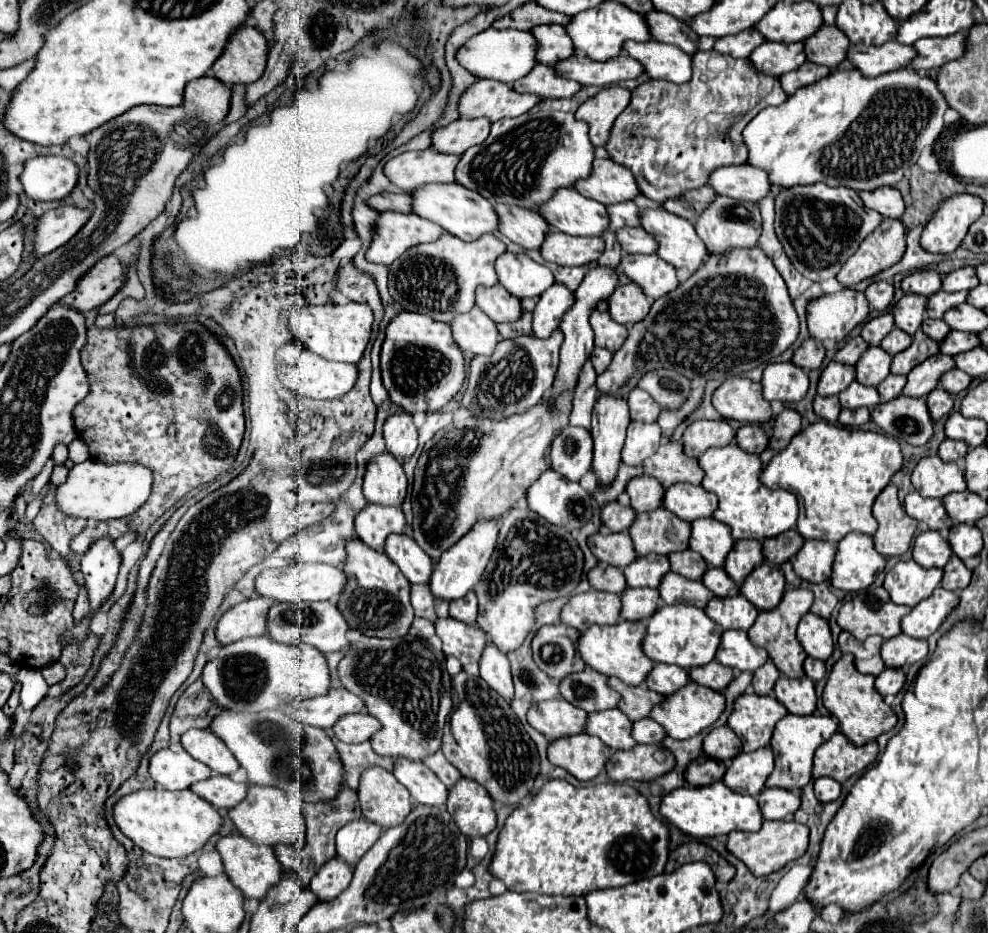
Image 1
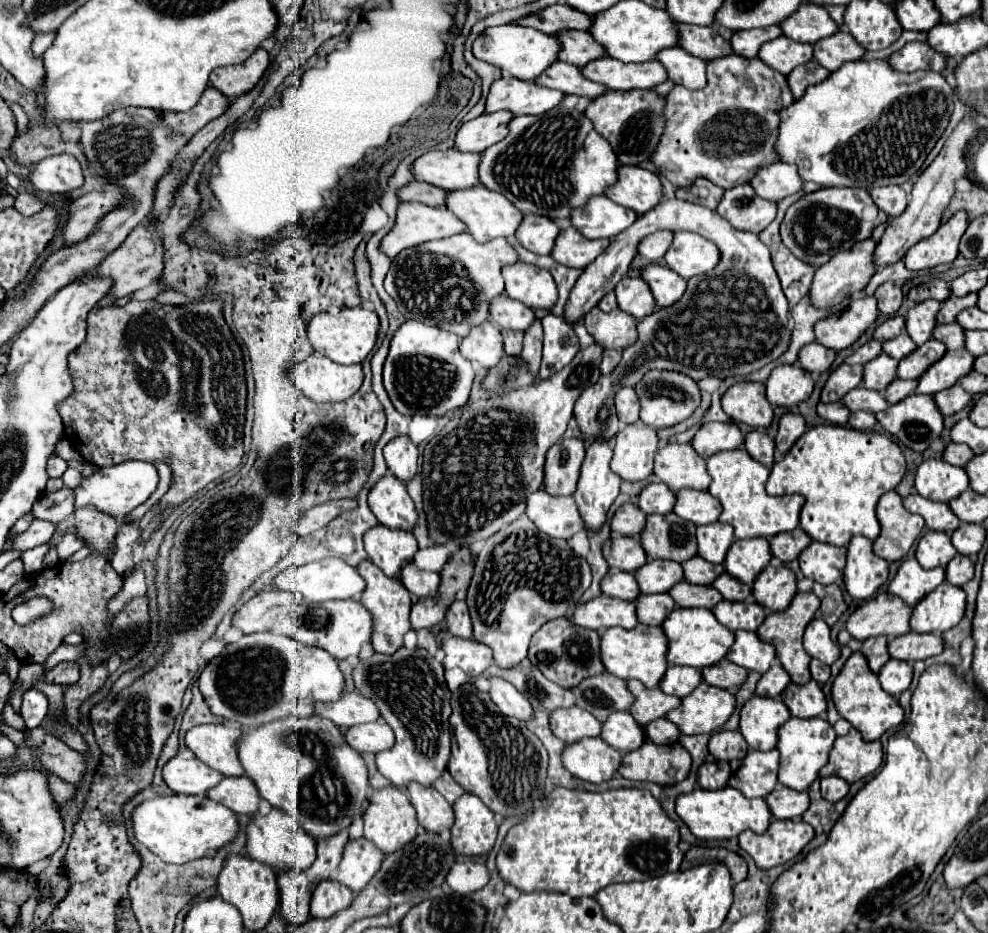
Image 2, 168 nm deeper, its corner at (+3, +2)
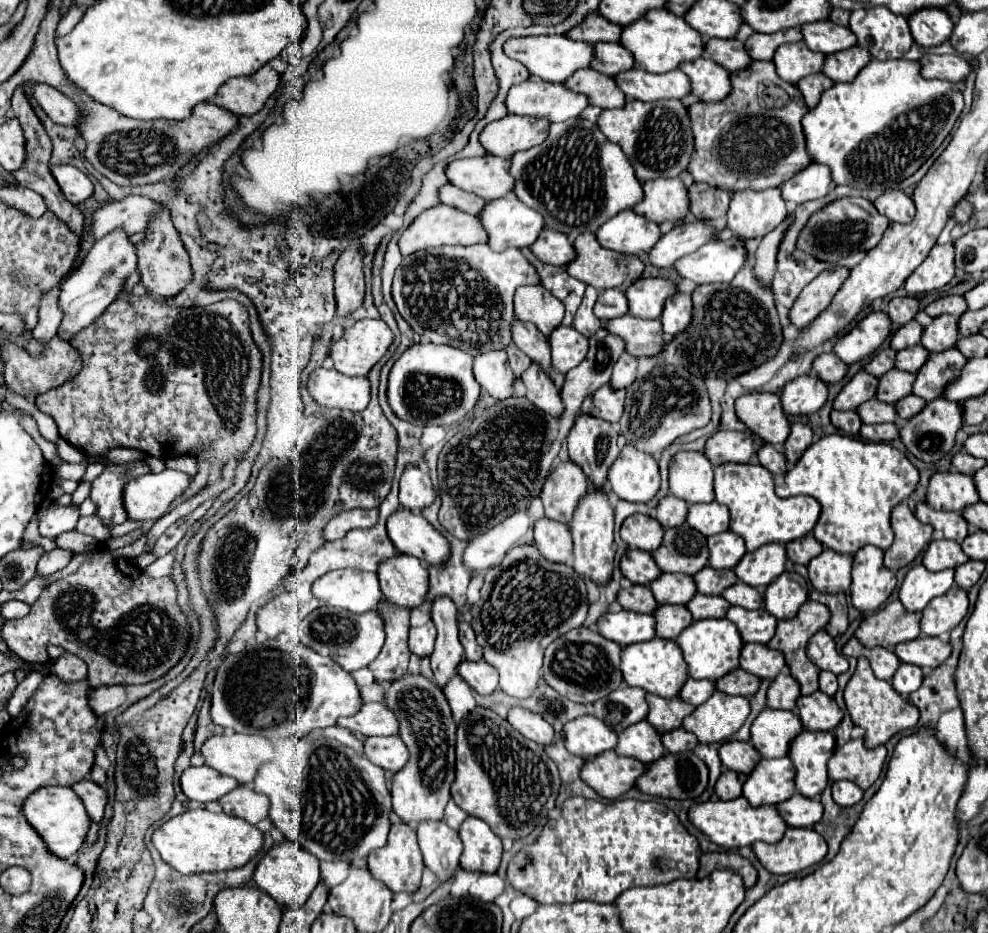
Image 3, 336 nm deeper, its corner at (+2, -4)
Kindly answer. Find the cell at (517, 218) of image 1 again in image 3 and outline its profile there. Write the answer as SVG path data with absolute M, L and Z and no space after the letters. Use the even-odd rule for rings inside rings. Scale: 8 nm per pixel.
M549 230L541 232L541 236L537 238L537 244L533 244L531 250L541 262L553 264L553 266L567 266L577 256L573 244L565 234L549 232Z

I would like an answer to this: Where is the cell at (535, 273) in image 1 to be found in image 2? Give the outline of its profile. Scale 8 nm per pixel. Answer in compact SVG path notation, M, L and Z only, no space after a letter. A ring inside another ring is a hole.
M516 262L504 266L502 276L506 280L506 294L528 308L550 308L556 302L556 282L548 270Z

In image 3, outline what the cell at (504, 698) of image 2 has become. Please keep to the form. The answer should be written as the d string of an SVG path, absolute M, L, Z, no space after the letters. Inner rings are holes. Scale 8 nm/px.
M515 708L509 712L507 716L509 724L521 732L527 740L533 740L541 746L551 746L555 742L555 732L553 732L553 726L549 722L545 722L541 716L529 712L529 710L523 710L523 708Z

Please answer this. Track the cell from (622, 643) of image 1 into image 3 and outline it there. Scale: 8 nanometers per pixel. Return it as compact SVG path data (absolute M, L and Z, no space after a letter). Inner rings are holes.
M663 638L649 640L649 644L633 644L629 648L623 648L621 672L629 686L643 688L645 692L657 694L661 698L675 698L681 692L685 680L689 678L681 648L673 640L663 640Z

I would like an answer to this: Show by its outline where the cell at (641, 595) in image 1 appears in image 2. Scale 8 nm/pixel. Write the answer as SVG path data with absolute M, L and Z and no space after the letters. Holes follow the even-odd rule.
M640 594L636 598L638 622L646 626L660 626L672 608L674 600L668 594Z

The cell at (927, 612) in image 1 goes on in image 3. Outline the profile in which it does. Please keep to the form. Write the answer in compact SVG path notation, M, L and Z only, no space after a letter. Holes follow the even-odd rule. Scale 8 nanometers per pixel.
M953 586L939 598L933 598L923 610L921 632L927 636L941 636L951 632L967 614L969 600L967 592L959 586Z

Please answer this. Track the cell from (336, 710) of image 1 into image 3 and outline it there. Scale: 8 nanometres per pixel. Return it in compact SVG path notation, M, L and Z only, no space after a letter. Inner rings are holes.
M363 704L363 708L351 716L341 718L339 726L349 728L351 732L361 732L363 736L393 736L399 732L399 720L391 708L385 704Z

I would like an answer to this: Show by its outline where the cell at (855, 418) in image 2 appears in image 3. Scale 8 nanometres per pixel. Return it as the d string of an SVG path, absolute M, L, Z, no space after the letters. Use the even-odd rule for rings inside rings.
M863 424L861 436L871 442L889 442L899 438L899 424Z

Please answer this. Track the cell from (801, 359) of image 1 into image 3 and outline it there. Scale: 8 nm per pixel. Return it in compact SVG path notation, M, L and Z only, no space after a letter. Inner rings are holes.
M821 354L821 356L813 362L813 372L815 372L821 380L825 380L827 384L835 384L835 382L843 380L845 374L847 374L847 368L849 368L849 366L843 368L843 362L841 362L835 354Z

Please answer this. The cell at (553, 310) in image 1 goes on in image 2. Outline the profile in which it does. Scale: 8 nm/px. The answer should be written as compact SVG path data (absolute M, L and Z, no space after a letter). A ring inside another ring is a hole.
M536 318L534 324L526 330L522 350L522 358L530 364L530 370L538 370L540 354L542 354L542 320Z

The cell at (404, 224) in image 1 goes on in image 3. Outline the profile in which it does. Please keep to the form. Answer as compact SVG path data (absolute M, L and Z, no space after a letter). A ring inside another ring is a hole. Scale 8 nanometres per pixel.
M439 204L435 208L425 210L423 214L419 214L413 224L401 234L399 238L399 248L403 256L409 256L417 250L425 250L425 248L435 248L435 246L443 246L443 244L461 244L461 246L471 246L471 244L485 244L489 240L479 216L471 216L463 210L451 208L447 204Z

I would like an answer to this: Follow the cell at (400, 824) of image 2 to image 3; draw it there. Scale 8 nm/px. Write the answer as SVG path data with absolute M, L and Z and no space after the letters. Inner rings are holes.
M401 822L399 826L391 826L387 846L379 848L377 852L371 852L367 862L369 862L369 870L371 870L373 878L383 882L391 892L413 894L421 886L421 876L423 876L425 866L423 866L423 858L421 858L421 850L419 850L419 844L417 844L415 830L405 826L405 822Z

